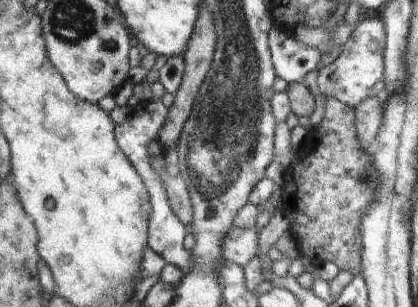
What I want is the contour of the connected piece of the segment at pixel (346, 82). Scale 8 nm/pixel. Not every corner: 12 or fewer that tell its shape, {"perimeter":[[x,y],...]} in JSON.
{"perimeter":[[383,18],[356,24],[317,77],[354,109],[384,95]]}

